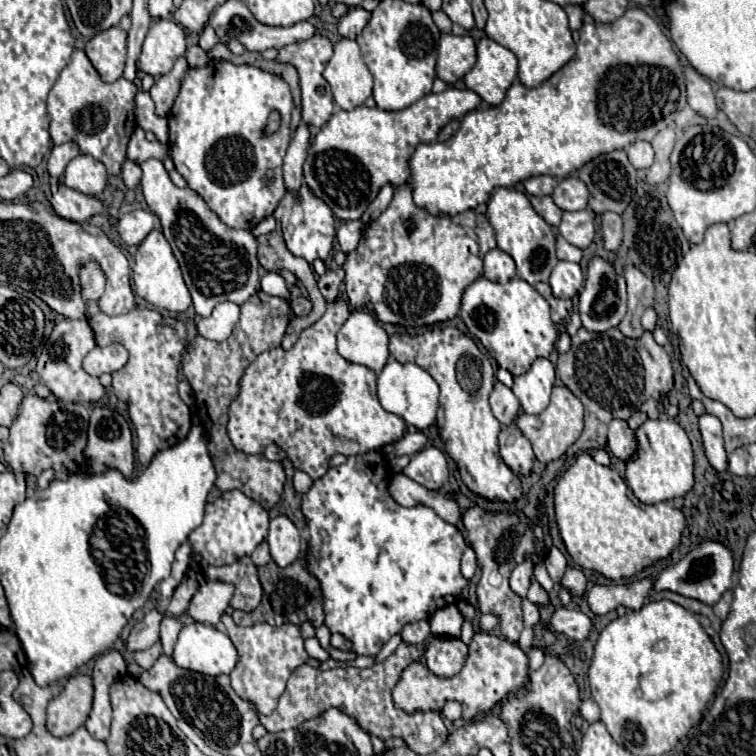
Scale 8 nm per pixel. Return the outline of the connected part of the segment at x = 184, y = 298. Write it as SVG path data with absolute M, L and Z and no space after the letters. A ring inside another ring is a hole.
M152 230L138 246L138 252L134 256L134 286L138 296L142 296L146 302L150 302L156 308L168 310L168 312L184 312L192 300L190 300L190 292L182 280L182 272L178 266L178 260L172 254L172 248L168 244L168 240L164 238L162 230Z

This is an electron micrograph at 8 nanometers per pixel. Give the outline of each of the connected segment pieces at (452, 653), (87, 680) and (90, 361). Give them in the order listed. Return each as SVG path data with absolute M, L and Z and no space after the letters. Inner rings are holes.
M434 638L424 650L426 666L438 678L456 676L462 670L466 658L468 646L458 638Z
M76 674L68 678L60 696L50 700L48 704L48 722L46 722L48 730L54 736L72 734L86 722L88 712L92 708L92 698L94 686L90 676Z
M112 344L112 346L96 346L92 352L86 354L82 368L92 374L92 376L100 376L104 372L112 374L116 370L120 370L124 364L128 362L128 352L124 346L120 344Z

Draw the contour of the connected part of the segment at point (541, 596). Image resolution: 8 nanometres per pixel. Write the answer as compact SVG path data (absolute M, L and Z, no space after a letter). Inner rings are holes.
M532 578L532 586L528 590L528 596L526 596L530 602L534 602L536 606L546 606L548 604L548 594L546 590Z

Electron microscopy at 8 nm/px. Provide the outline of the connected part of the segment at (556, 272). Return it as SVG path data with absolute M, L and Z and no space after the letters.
M558 262L550 274L550 286L556 298L574 298L584 284L584 272L580 264Z

